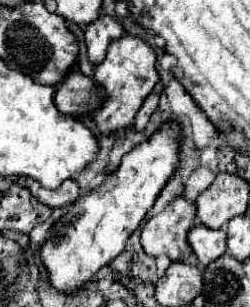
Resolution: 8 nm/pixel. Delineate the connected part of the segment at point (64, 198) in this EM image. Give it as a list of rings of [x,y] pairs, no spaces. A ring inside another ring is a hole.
[[[26,178],[26,186],[28,190],[46,206],[52,206],[52,208],[62,208],[70,202],[74,202],[78,198],[78,192],[80,192],[80,186],[76,180],[66,180],[60,188],[56,190],[48,190],[48,188],[42,188],[36,180],[30,180]]]

